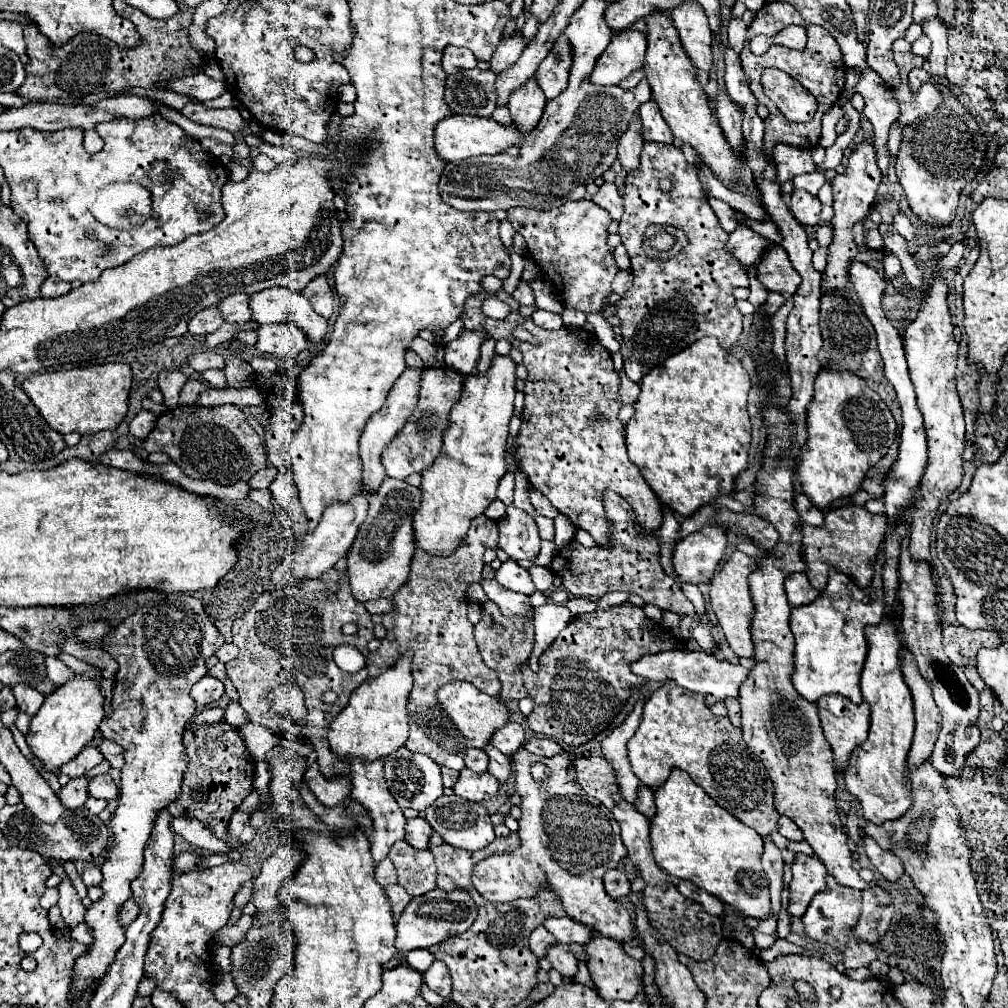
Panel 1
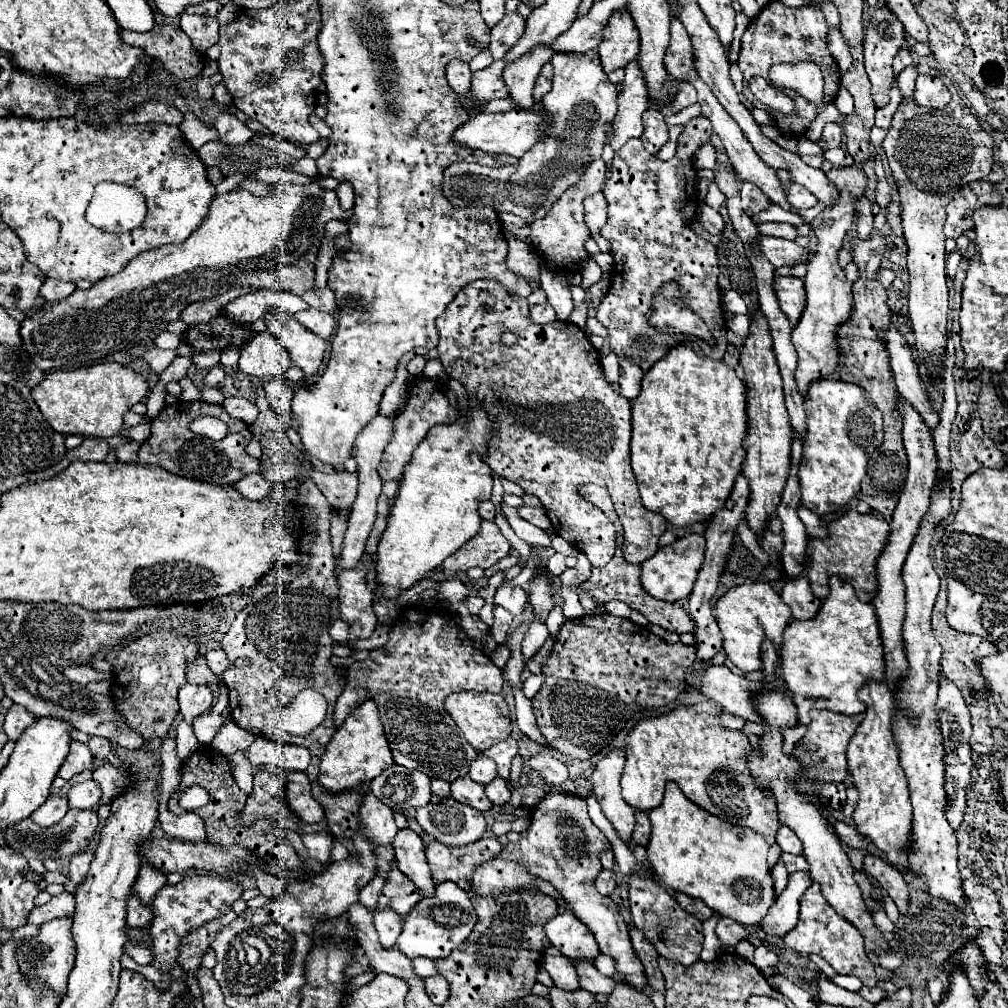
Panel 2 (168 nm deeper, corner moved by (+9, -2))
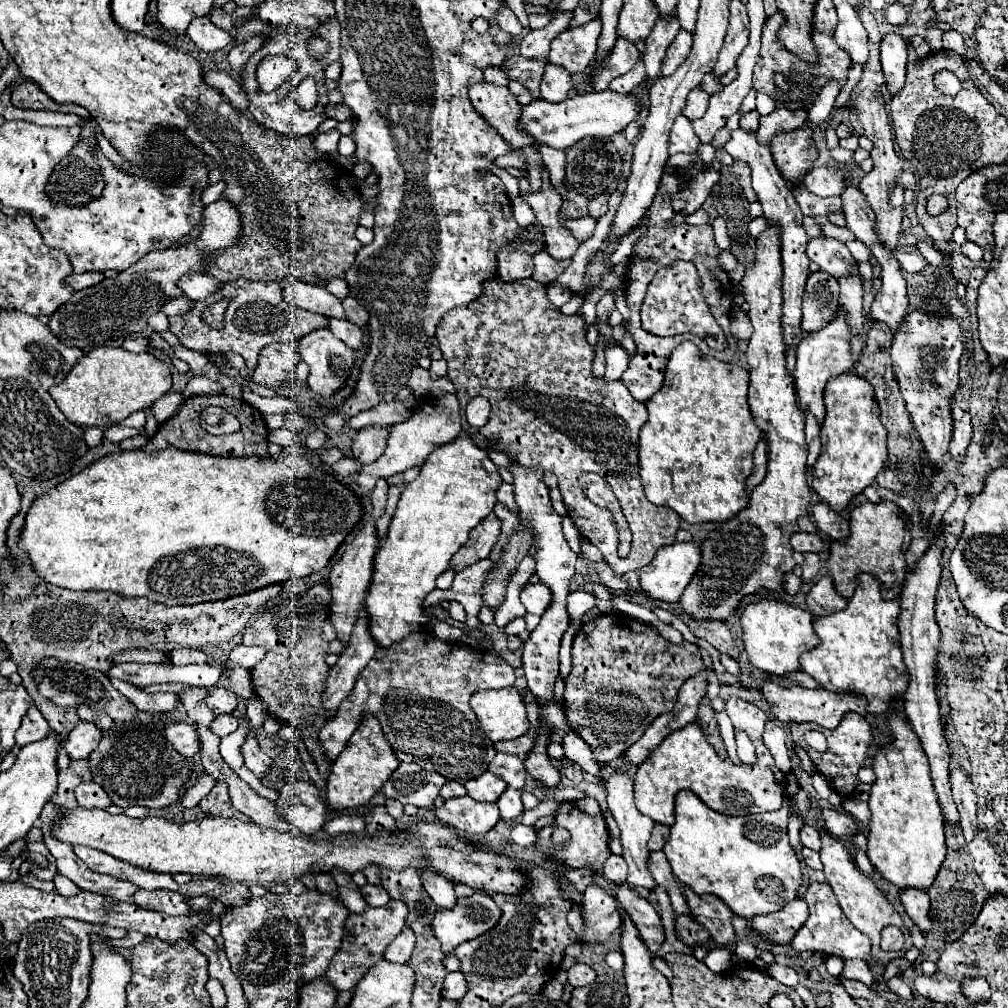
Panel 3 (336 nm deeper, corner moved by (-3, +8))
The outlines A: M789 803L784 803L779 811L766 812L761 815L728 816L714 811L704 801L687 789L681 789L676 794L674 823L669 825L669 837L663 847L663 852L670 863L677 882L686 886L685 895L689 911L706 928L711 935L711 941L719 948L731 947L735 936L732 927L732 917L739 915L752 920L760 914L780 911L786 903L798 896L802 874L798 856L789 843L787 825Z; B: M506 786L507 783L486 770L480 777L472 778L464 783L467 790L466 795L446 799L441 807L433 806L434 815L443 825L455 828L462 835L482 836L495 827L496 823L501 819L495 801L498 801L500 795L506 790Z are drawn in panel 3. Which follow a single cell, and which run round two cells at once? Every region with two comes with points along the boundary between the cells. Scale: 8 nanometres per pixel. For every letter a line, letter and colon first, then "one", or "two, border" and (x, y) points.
A: two, border (686, 886), (688, 885), (697, 894), (715, 894), (735, 914)
B: two, border (466, 794), (475, 800), (494, 802)

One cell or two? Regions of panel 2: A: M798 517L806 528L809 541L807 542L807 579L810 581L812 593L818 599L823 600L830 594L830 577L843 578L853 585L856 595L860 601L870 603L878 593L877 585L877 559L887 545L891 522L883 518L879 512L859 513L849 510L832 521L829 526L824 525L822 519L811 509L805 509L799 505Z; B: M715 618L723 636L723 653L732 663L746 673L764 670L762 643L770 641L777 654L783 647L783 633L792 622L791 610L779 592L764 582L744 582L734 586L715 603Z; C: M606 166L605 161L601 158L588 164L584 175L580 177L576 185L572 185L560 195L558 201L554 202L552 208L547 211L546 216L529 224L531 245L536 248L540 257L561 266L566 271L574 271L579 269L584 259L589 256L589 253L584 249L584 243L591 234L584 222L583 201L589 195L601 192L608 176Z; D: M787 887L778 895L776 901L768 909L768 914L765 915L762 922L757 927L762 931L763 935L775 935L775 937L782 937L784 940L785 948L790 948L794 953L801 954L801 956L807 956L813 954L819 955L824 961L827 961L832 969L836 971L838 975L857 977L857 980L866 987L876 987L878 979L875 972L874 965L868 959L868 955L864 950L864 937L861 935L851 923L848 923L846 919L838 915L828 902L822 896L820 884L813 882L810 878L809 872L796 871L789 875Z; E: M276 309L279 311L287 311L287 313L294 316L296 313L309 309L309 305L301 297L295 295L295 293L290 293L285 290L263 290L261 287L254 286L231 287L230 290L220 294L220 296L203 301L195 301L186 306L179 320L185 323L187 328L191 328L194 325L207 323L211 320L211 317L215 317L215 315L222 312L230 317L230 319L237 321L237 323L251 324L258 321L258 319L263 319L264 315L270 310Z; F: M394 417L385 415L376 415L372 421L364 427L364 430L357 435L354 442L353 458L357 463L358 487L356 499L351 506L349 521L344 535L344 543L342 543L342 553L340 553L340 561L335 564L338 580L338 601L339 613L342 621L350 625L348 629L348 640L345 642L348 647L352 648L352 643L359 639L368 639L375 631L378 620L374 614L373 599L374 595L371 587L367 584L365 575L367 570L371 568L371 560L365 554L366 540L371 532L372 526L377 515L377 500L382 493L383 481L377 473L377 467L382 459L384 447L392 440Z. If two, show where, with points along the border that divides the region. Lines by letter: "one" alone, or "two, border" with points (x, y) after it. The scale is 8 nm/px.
A: two, border (827, 526), (828, 535), (825, 539), (809, 538)
B: one
C: one
D: two, border (813, 882), (799, 897), (796, 924), (782, 937)
E: two, border (262, 289), (237, 296), (222, 311)
F: two, border (365, 554), (354, 568), (340, 568), (336, 570)

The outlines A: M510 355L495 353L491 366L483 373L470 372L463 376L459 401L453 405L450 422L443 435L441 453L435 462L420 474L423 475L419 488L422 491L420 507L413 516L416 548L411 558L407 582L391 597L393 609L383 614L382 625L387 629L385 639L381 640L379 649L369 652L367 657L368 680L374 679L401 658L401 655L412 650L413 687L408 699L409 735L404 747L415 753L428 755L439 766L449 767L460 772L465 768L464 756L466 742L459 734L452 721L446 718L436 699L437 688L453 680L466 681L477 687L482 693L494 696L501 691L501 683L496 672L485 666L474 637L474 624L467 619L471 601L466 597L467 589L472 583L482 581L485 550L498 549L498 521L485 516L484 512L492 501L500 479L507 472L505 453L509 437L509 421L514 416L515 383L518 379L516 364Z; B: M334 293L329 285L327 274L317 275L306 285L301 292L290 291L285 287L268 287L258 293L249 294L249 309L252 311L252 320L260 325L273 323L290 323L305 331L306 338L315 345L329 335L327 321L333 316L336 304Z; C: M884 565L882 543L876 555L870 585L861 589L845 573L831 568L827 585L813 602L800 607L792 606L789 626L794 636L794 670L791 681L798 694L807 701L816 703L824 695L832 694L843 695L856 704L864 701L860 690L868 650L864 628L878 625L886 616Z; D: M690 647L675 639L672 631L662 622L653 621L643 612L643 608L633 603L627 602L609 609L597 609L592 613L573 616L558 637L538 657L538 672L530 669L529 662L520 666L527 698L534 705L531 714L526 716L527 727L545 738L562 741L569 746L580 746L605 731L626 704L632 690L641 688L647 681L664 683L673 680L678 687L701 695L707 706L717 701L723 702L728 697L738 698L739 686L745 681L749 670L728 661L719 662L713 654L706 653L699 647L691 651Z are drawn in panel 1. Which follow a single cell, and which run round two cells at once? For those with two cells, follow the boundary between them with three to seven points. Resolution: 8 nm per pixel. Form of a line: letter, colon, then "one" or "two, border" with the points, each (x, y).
A: two, border (483, 514), (471, 520), (459, 546), (447, 555), (434, 555), (416, 547)
B: two, border (299, 292), (319, 314), (328, 319)
C: one
D: two, border (687, 646), (682, 649), (660, 650), (644, 654), (635, 659), (628, 667), (646, 681)

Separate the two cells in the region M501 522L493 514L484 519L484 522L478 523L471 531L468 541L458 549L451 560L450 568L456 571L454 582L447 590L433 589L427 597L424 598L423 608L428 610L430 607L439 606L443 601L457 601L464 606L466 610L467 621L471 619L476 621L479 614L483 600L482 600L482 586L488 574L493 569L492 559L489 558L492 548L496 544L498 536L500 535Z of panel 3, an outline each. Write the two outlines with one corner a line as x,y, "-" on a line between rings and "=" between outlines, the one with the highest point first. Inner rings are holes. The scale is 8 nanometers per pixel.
493,514
478,523
471,531
468,541
458,549
451,560
450,568
460,571
480,559
489,558
500,535
501,522
=
480,559
476,563
457,571
452,586
447,590
433,589
424,598
423,608
439,606
443,601
457,601
466,610
467,621
476,621
483,600
482,586
493,569
492,559

